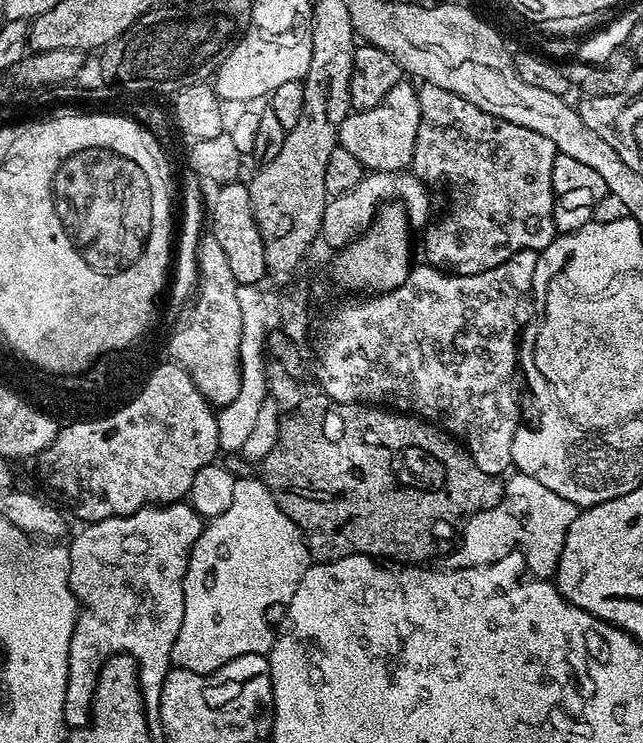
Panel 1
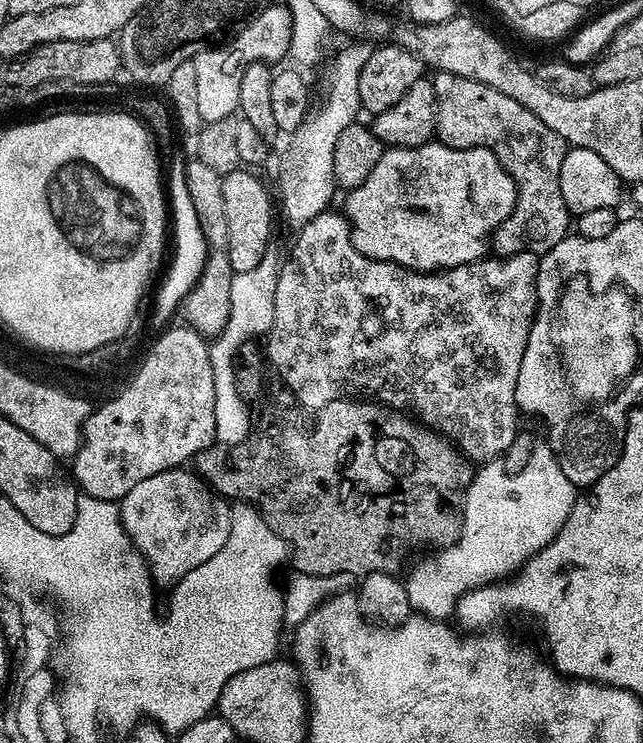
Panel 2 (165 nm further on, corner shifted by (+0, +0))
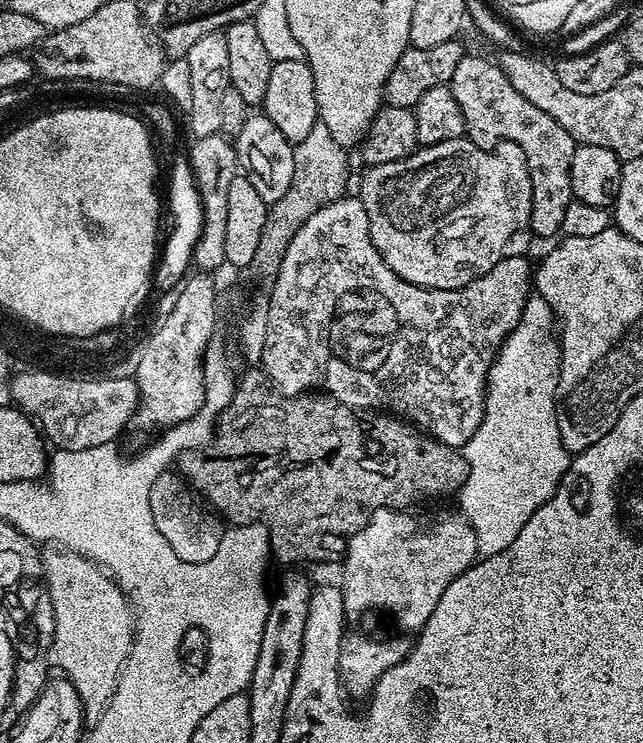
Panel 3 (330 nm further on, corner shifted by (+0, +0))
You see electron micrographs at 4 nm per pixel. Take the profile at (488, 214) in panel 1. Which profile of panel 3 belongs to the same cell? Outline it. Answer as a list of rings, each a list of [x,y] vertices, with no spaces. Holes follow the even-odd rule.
[[[466,54],[454,70],[450,87],[462,110],[467,139],[480,149],[491,149],[502,141],[512,141],[522,146],[532,183],[532,235],[536,238],[557,235],[566,206],[570,206],[574,199],[570,182],[570,166],[578,147],[574,137],[566,134],[566,130],[562,130],[562,126],[558,126],[550,114],[526,102],[495,59]]]

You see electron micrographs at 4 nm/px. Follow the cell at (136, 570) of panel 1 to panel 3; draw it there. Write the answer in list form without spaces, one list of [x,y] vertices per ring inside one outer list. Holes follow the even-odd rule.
[[[172,470],[163,472],[154,482],[150,490],[150,514],[162,538],[170,542],[170,550],[189,562],[209,560],[218,550],[226,531],[221,517],[202,503],[201,497],[188,487],[183,476]]]

